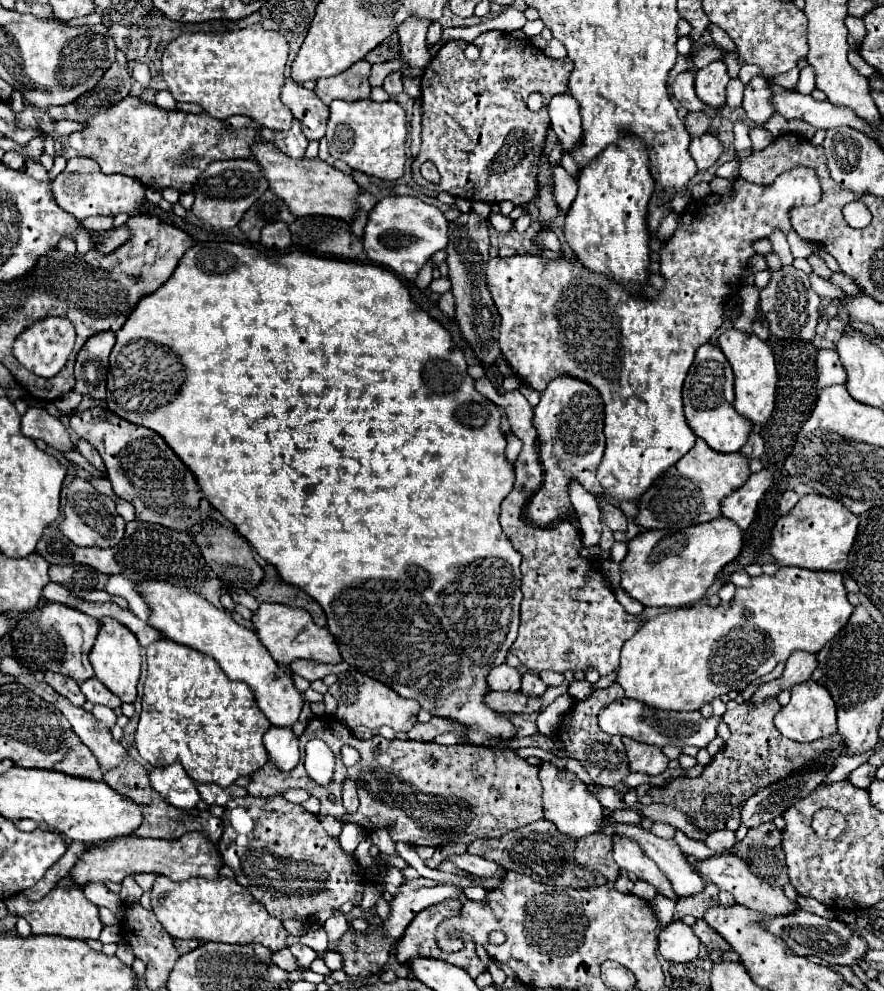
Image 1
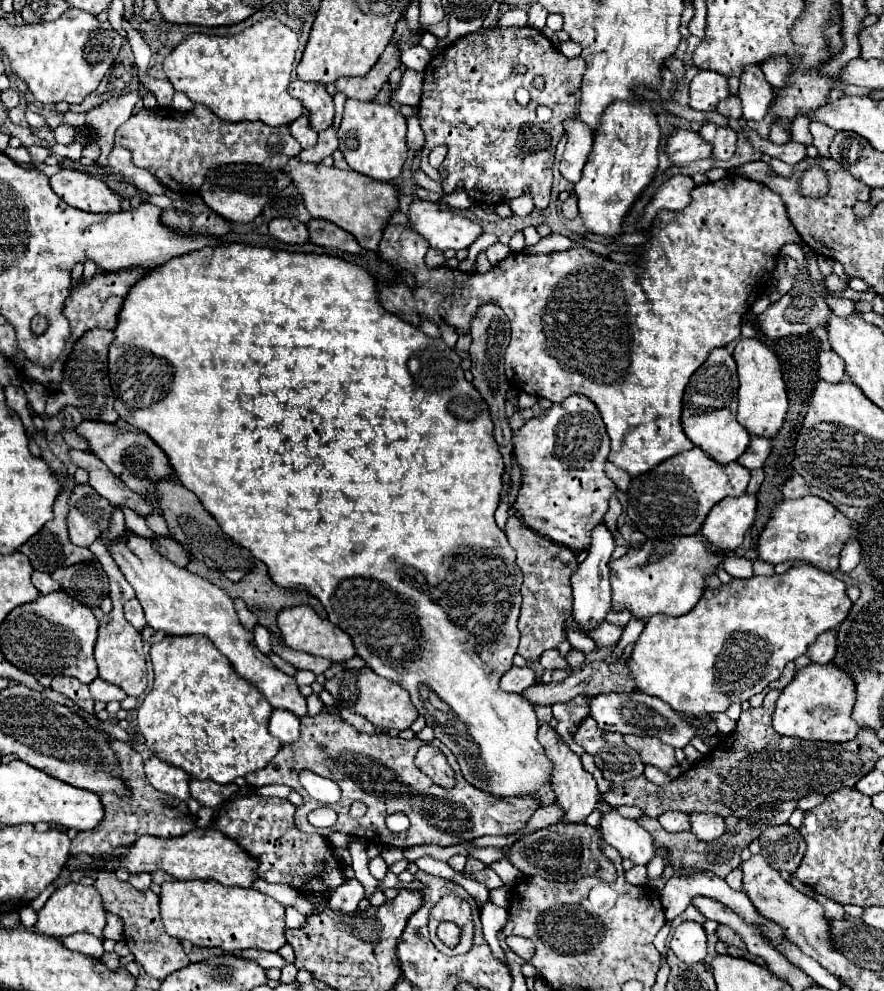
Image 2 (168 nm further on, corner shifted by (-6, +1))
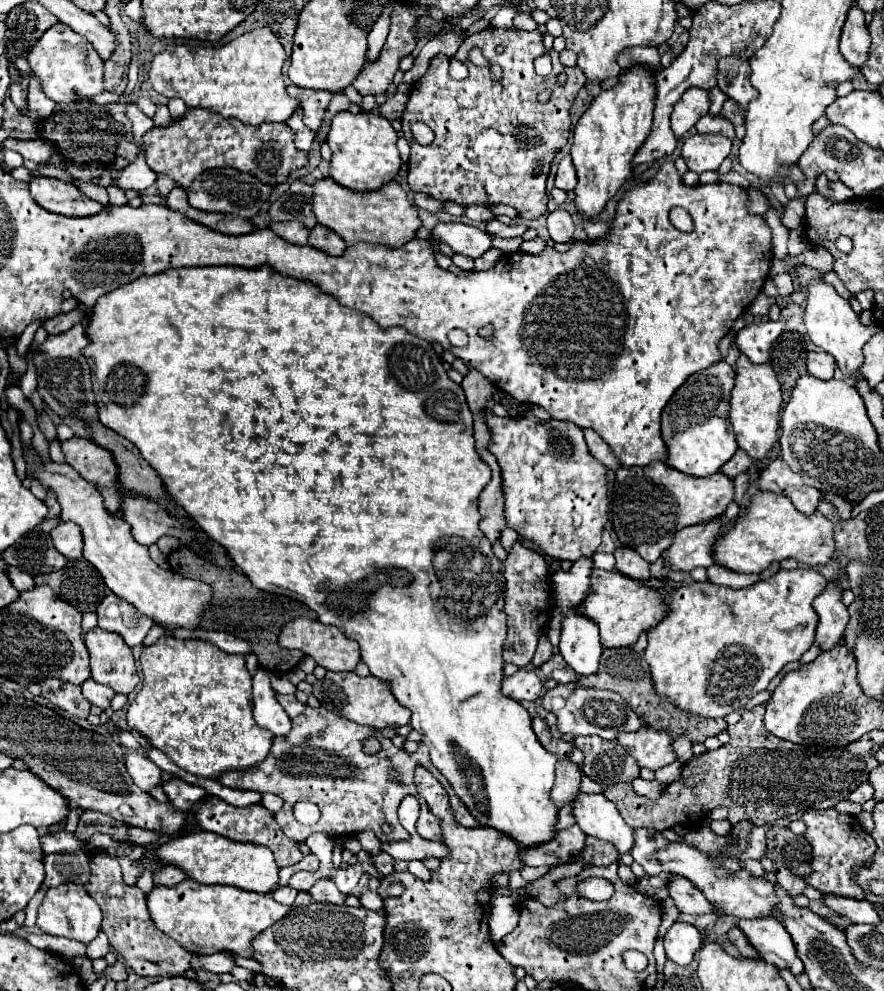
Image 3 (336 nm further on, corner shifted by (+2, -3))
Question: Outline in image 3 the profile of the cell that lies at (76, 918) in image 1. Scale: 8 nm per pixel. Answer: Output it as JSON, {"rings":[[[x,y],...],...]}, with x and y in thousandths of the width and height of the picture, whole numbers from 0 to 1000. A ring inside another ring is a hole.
{"rings":[[[68,892],[61,896],[54,896],[50,910],[43,916],[43,928],[41,934],[59,945],[72,945],[79,949],[88,949],[93,953],[100,953],[106,949],[113,940],[113,930],[115,930],[115,920],[109,914],[106,906],[100,902],[100,898],[90,892]]]}

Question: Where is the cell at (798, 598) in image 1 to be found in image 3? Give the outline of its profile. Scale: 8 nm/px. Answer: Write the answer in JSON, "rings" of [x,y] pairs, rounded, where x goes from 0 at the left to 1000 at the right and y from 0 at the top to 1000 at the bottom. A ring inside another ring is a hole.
{"rings":[[[900,573],[880,575],[869,585],[860,585],[839,595],[808,591],[803,587],[783,587],[762,593],[756,603],[756,620],[731,638],[733,652],[729,660],[738,676],[742,698],[765,708],[771,716],[799,725],[817,725],[830,716],[839,716],[855,698],[869,694],[871,686],[891,668],[905,666],[919,652],[925,630],[919,607],[932,597],[934,589],[937,585],[923,575]]]}

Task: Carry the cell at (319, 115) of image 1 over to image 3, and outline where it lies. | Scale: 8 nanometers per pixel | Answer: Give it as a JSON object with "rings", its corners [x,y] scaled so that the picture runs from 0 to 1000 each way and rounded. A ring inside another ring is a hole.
{"rings":[[[333,85],[326,87],[326,95],[330,99],[339,101],[339,107],[344,111],[344,117],[342,117],[344,125],[351,131],[360,133],[376,95],[373,93],[364,93],[364,91],[346,91],[346,89],[339,89],[339,87],[333,87]]]}

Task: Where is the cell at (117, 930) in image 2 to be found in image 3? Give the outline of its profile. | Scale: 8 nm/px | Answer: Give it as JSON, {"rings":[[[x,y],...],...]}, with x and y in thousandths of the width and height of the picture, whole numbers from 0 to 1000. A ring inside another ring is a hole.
{"rings":[[[113,940],[100,955],[97,955],[97,965],[102,967],[102,969],[109,969],[109,967],[118,967],[120,963],[122,963],[122,959],[124,959],[124,951],[122,951],[122,947],[120,947],[120,942],[118,940]]]}

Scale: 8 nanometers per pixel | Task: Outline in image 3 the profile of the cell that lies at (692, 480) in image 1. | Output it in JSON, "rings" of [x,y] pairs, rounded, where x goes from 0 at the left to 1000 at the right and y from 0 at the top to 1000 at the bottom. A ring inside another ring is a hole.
{"rings":[[[738,466],[733,470],[699,472],[692,498],[692,531],[701,549],[719,555],[731,567],[742,567],[767,535],[817,521],[830,503],[830,492],[817,476],[787,482],[769,478],[751,466]]]}

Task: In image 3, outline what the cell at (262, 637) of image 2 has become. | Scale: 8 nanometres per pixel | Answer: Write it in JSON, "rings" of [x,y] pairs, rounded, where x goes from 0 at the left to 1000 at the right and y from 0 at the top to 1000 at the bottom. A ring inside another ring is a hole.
{"rings":[[[301,676],[290,678],[287,682],[287,727],[292,733],[305,737],[310,743],[321,743],[328,737],[328,725],[312,706],[312,698],[305,692]]]}

